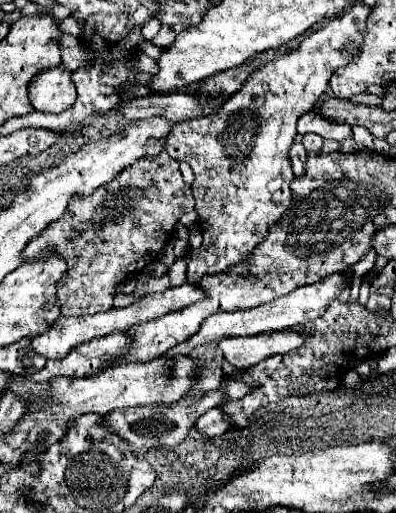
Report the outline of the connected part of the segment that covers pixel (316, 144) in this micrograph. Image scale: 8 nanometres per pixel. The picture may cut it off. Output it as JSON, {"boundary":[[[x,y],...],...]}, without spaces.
{"boundary":[[[306,134],[304,140],[302,140],[302,144],[304,144],[304,148],[308,152],[318,152],[322,148],[322,144],[324,144],[324,138],[318,136],[318,134]]]}

